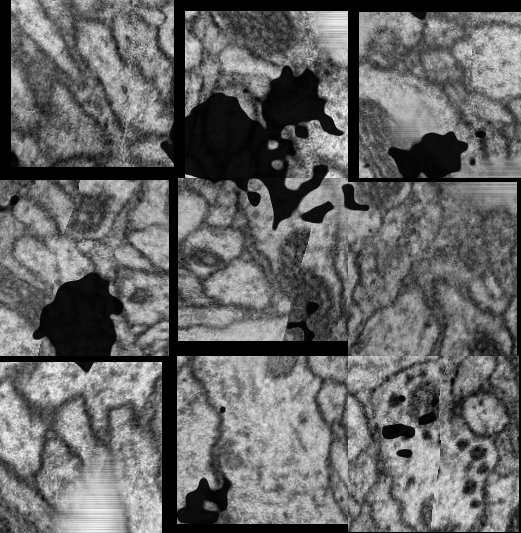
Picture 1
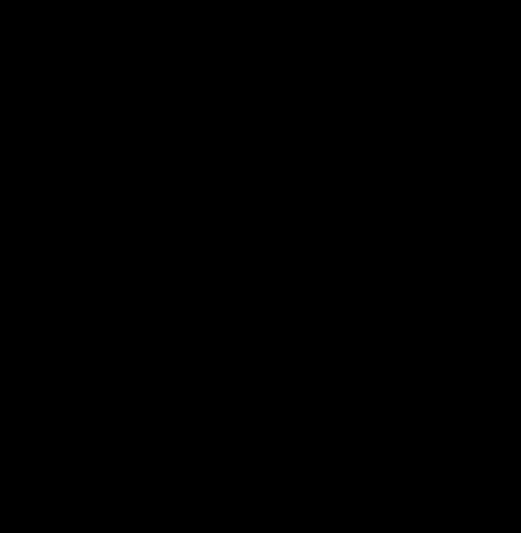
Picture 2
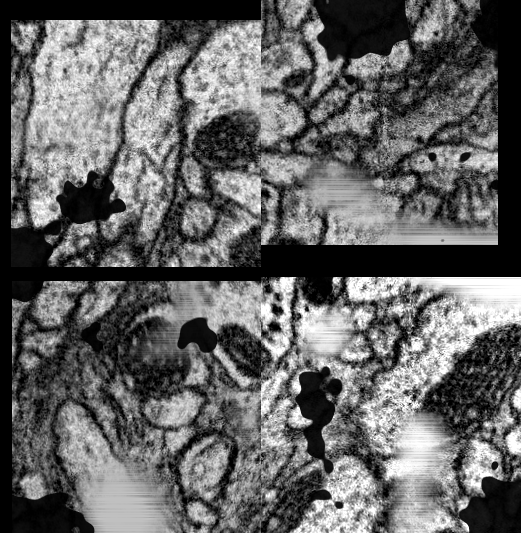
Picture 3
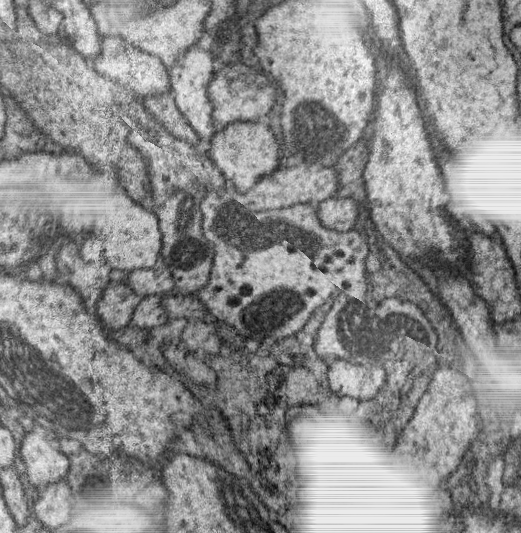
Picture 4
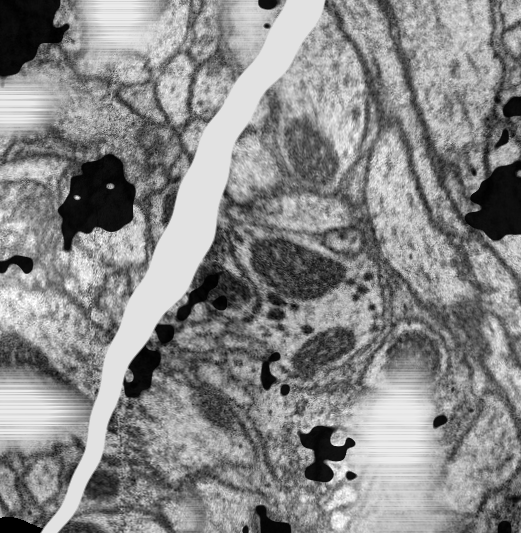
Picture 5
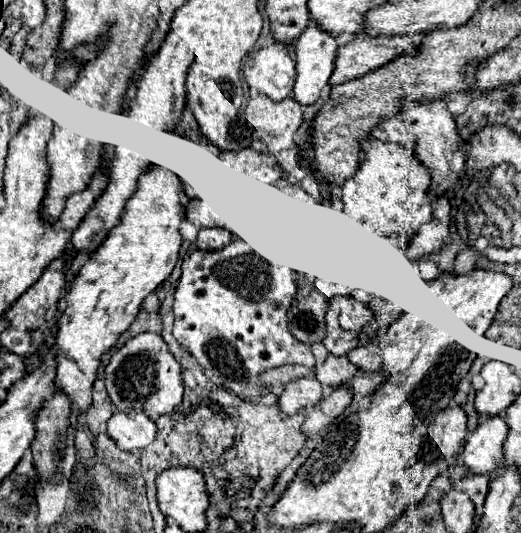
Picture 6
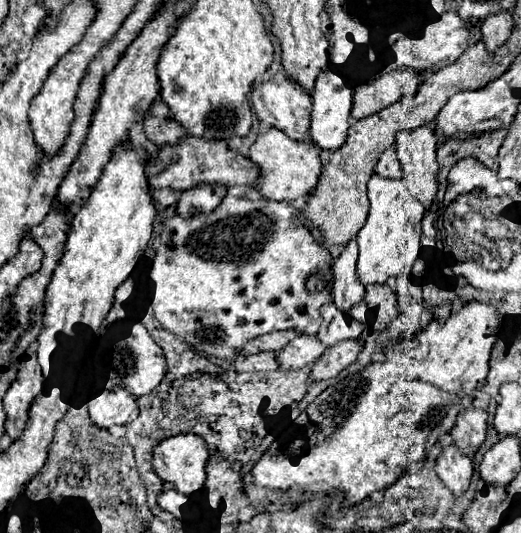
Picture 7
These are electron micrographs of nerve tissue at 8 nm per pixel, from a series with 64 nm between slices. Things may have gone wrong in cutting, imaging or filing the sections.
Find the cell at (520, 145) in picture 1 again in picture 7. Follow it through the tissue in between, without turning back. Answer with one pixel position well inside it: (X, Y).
(336, 327)

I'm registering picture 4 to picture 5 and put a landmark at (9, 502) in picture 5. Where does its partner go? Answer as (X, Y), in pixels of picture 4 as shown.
(23, 520)

